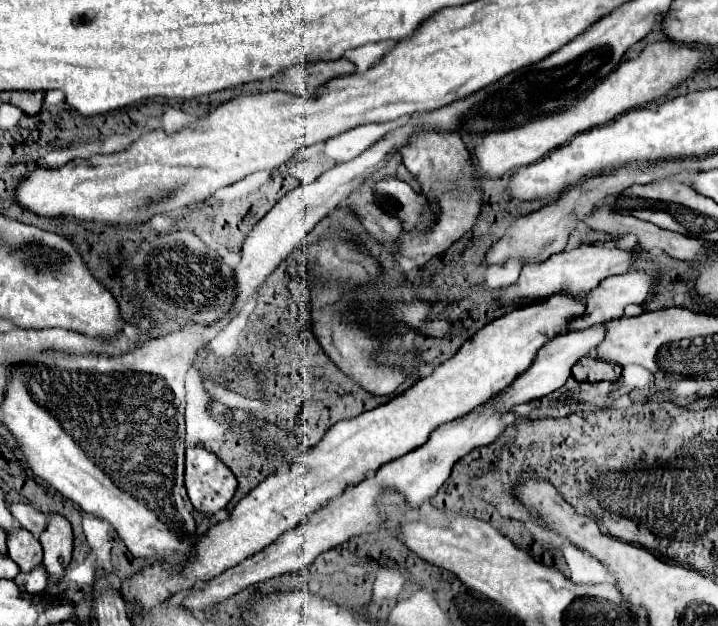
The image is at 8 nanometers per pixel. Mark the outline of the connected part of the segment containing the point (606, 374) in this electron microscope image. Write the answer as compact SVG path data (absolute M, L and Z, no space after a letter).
M586 355L582 357L574 367L572 367L572 375L576 381L588 381L588 383L596 383L596 381L616 381L622 373L622 367L610 361L600 361L598 357Z

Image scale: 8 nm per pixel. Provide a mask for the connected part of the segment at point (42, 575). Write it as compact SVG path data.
M38 565L30 573L18 573L14 579L22 589L28 589L28 593L42 593L48 583L48 573L44 565Z

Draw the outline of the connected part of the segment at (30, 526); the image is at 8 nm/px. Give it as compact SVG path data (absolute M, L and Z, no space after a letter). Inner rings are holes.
M12 503L10 511L12 511L14 519L20 523L20 527L34 533L34 537L38 537L46 529L48 517L44 513L40 513L38 509L34 509L30 503Z

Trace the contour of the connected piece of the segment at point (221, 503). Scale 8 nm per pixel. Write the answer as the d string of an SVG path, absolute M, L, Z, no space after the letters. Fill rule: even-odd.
M202 445L186 449L186 491L192 505L214 515L228 505L236 491L232 471Z

